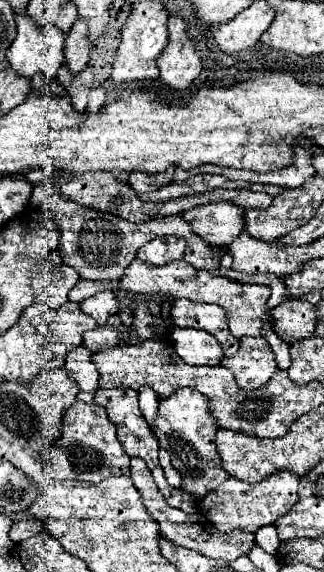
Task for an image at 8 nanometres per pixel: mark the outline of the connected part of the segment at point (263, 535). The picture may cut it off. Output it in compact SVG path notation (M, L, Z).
M273 524L263 526L255 533L256 543L263 548L265 552L276 555L277 548L281 540L278 537L277 530Z

